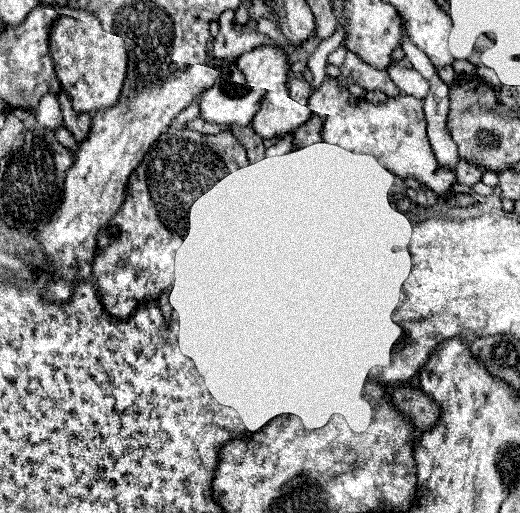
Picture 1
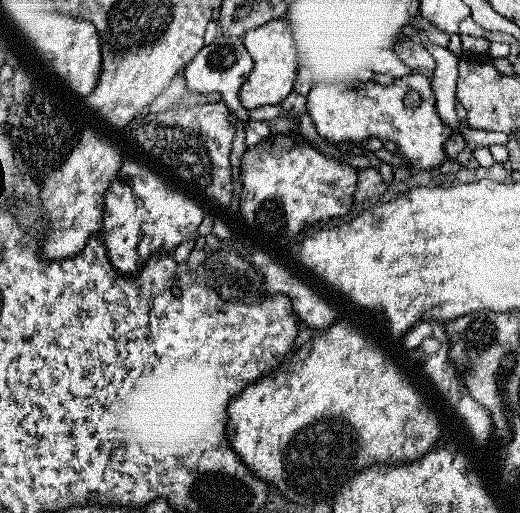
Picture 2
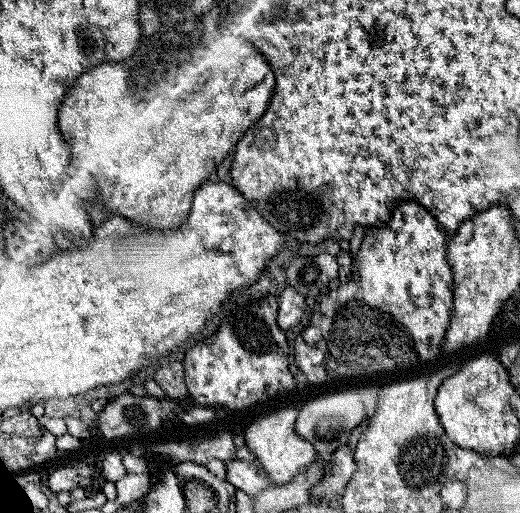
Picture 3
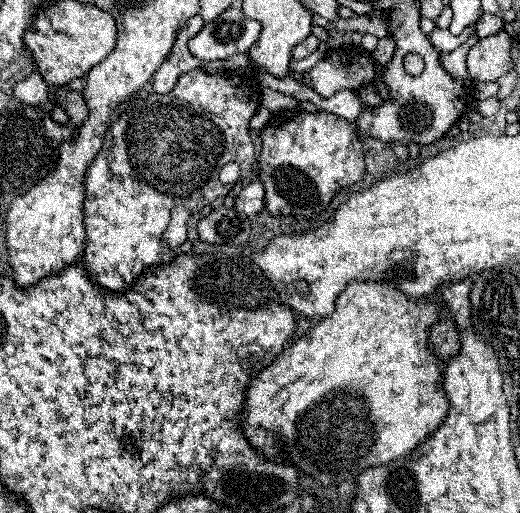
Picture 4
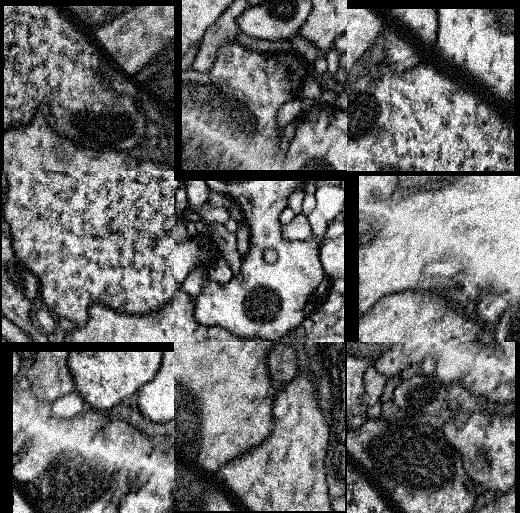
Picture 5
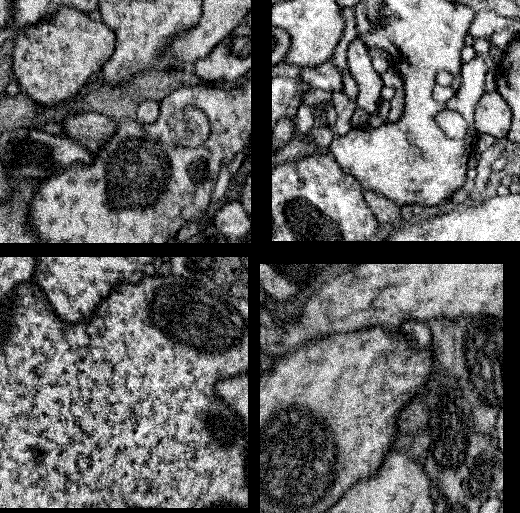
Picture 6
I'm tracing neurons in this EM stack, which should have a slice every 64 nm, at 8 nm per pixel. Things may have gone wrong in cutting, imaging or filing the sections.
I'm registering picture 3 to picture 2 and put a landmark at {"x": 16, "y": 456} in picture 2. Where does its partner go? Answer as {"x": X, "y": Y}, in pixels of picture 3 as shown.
{"x": 467, "y": 6}

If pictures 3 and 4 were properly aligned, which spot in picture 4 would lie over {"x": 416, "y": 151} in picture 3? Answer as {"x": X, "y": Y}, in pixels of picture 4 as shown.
{"x": 104, "y": 334}

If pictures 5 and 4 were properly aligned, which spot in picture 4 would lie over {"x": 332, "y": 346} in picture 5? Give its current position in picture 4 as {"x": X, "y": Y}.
{"x": 496, "y": 320}

